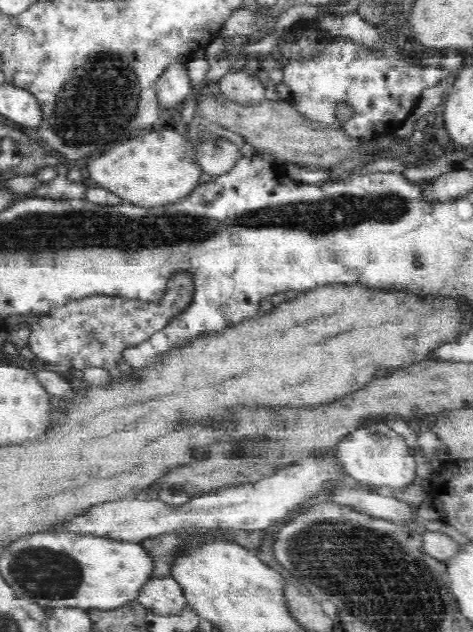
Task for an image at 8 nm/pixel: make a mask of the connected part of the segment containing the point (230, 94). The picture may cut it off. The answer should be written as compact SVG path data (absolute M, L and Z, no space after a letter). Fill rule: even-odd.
M227 73L218 81L221 89L221 97L229 102L235 102L242 106L252 106L264 102L265 88L259 85L257 79L249 77L247 73Z

